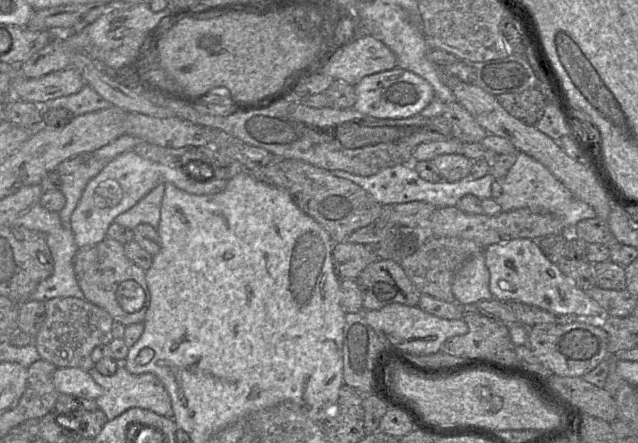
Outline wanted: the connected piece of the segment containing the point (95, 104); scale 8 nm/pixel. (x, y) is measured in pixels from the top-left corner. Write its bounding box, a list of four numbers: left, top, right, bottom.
[42,84,112,116]

